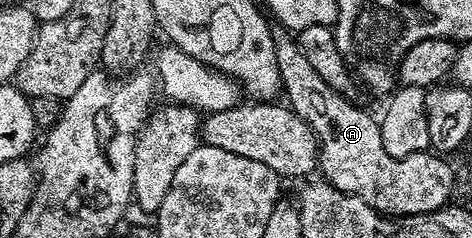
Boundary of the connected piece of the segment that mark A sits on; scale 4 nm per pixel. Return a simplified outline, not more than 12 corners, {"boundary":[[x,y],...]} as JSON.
{"boundary":[[274,30],[285,101],[321,177],[396,218],[451,201],[434,152],[388,156],[375,115]]}

